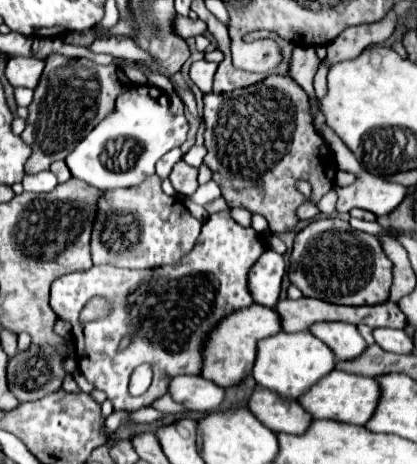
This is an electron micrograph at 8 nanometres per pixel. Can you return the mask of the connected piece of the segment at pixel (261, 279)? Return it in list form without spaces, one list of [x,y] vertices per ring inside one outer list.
[[[266,250],[262,258],[250,268],[250,294],[254,294],[254,302],[274,308],[280,296],[280,284],[284,276],[284,258],[274,250]]]

